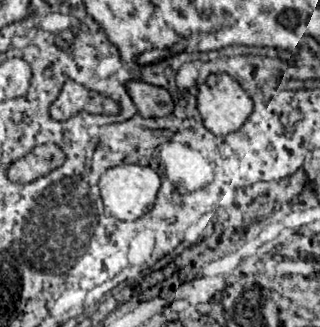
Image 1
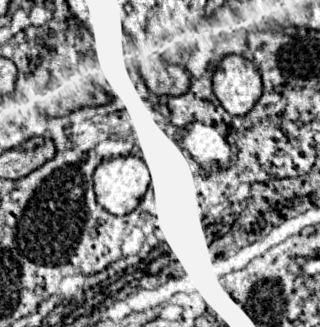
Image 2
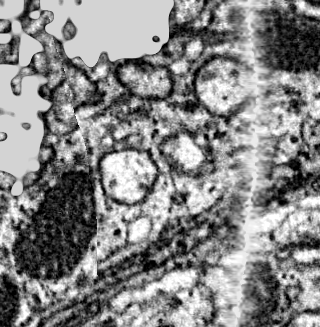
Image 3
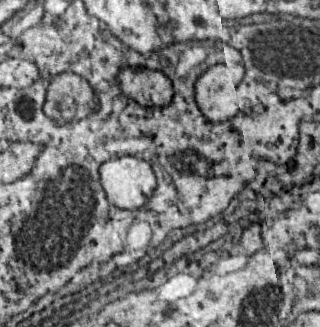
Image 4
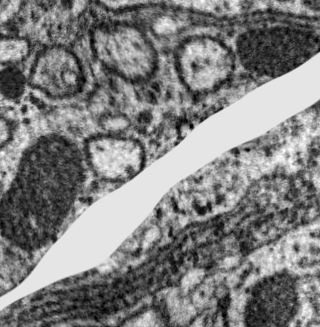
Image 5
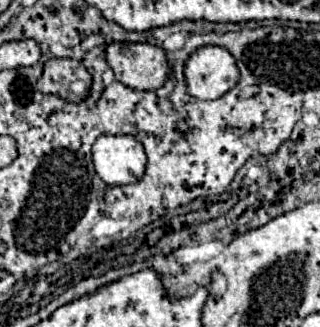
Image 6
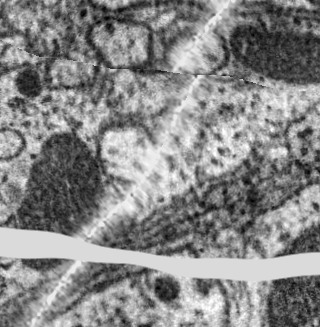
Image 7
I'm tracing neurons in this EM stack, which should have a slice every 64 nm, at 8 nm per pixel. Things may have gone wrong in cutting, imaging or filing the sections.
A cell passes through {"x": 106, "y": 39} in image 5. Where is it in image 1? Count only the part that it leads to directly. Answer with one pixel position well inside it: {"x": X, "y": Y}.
{"x": 152, "y": 102}

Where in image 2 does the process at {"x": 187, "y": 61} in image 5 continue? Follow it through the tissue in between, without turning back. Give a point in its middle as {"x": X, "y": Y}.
{"x": 238, "y": 86}

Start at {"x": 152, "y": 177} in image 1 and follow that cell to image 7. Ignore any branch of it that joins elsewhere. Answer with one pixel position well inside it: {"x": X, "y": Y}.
{"x": 127, "y": 155}

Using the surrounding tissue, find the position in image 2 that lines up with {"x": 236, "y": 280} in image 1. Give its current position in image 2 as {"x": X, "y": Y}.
{"x": 247, "y": 283}

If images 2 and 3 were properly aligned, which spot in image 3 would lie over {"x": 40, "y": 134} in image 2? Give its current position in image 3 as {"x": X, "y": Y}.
{"x": 48, "y": 146}

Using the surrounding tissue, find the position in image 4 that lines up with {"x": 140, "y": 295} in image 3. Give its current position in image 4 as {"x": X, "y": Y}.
{"x": 144, "y": 306}

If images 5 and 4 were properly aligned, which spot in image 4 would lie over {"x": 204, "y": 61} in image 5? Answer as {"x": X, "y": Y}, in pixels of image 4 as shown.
{"x": 216, "y": 84}

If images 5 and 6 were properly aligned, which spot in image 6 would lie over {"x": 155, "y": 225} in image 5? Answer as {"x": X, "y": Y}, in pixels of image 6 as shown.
{"x": 140, "y": 208}

